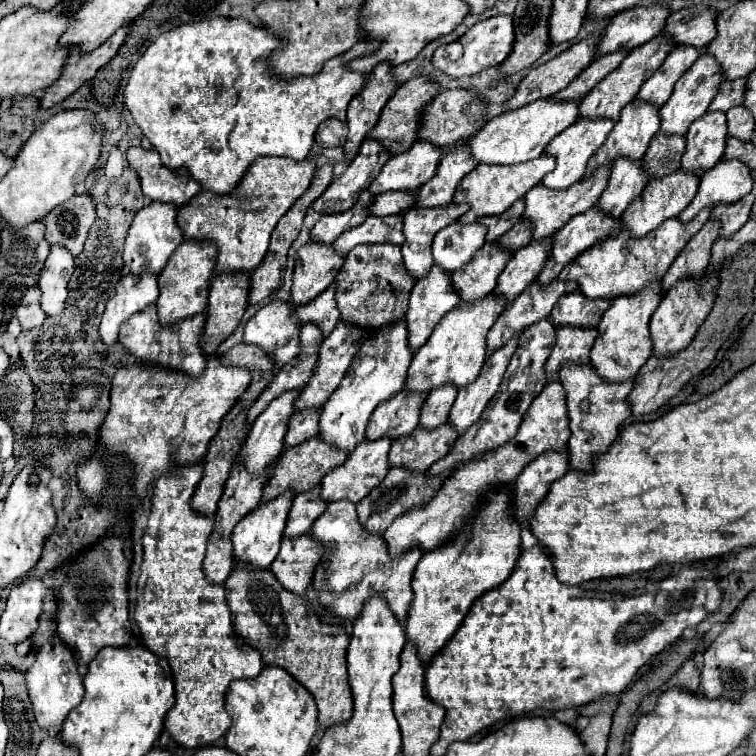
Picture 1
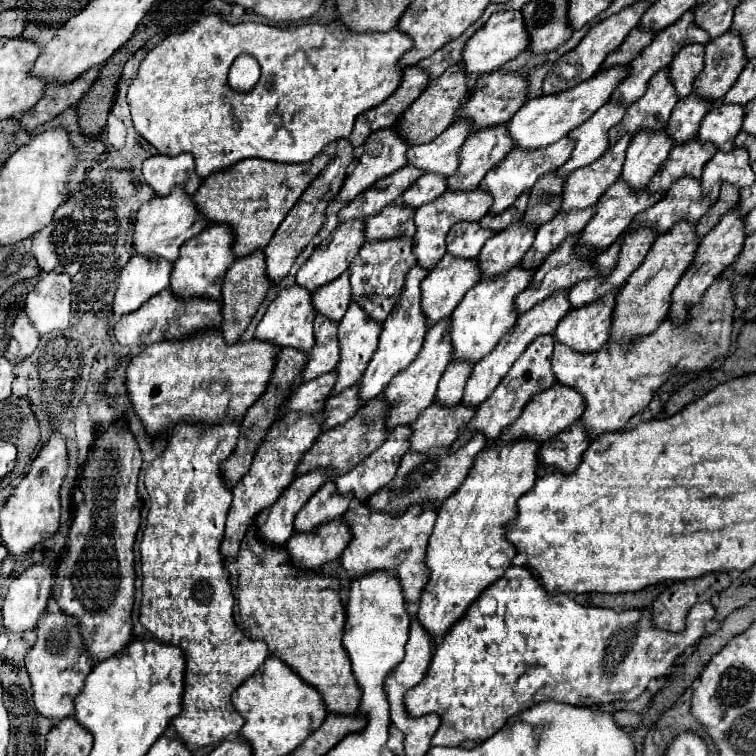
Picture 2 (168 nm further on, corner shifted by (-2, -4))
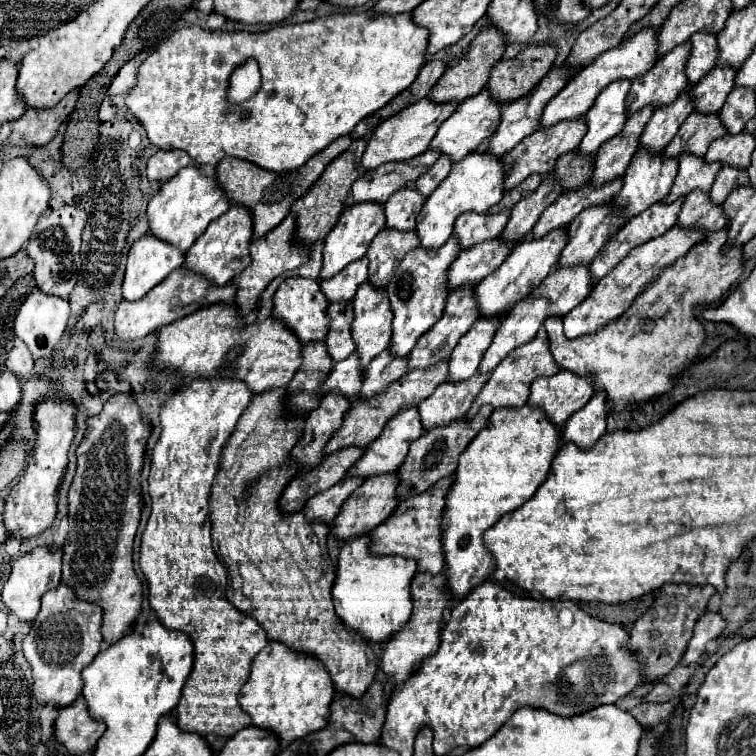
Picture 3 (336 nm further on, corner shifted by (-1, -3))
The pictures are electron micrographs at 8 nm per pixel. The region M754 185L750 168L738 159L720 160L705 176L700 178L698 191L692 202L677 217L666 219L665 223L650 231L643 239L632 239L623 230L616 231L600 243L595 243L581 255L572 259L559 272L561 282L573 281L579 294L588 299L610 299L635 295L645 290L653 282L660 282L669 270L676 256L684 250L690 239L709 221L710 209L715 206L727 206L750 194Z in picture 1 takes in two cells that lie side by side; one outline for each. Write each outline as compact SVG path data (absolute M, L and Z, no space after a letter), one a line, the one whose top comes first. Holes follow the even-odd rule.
M738 159L720 160L705 176L700 178L698 191L692 198L692 202L677 216L678 222L685 225L685 223L694 220L696 215L701 214L702 210L737 203L739 199L750 194L753 185L754 180L752 180L750 168L746 164Z
M710 209L702 210L701 214L685 225L678 222L677 217L666 219L665 223L654 231L650 231L643 239L632 239L623 230L616 231L600 243L595 243L581 255L572 259L559 272L561 282L573 281L578 287L579 294L588 299L610 299L635 295L645 290L653 282L660 282L662 276L669 270L676 256L684 250L690 239L709 221Z

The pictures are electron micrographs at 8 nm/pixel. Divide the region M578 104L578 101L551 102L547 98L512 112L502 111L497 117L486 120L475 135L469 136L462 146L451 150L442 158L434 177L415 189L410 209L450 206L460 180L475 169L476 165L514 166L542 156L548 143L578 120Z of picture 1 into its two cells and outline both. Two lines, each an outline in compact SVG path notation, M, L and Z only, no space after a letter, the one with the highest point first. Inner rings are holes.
M550 98L534 101L515 111L501 112L486 120L475 135L469 136L468 154L476 165L514 166L542 156L556 135L578 120L579 102L551 102Z
M465 141L462 146L451 150L442 158L434 177L415 189L410 209L450 206L460 180L475 169L475 166Z

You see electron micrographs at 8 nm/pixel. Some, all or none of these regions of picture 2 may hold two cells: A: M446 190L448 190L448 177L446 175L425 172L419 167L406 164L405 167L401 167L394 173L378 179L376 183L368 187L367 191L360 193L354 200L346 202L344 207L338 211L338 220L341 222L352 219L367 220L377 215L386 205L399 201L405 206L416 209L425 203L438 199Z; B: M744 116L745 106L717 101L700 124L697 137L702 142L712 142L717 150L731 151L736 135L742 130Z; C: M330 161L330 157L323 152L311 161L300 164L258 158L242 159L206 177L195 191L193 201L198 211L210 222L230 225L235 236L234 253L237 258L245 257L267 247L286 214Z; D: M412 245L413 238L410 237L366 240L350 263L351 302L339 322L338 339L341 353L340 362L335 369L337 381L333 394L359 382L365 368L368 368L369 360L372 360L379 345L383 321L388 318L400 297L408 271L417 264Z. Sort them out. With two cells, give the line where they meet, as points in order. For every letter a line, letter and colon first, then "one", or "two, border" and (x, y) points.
A: two, border (425, 172), (400, 196), (400, 200)
B: one
C: one
D: two, border (351, 300), (353, 299), (365, 312), (382, 323)

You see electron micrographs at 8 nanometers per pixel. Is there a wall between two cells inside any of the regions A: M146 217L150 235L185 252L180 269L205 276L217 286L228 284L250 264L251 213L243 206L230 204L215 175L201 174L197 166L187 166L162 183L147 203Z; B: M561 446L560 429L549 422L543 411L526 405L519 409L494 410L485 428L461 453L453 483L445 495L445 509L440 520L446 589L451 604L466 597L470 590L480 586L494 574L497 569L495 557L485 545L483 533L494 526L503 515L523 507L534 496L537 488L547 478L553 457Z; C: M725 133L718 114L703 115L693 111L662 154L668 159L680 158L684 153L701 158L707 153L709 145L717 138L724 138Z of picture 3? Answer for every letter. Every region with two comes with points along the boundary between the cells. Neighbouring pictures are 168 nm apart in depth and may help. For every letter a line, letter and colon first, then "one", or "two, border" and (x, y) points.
A: two, border (232, 205), (216, 217), (185, 252)
B: one
C: one

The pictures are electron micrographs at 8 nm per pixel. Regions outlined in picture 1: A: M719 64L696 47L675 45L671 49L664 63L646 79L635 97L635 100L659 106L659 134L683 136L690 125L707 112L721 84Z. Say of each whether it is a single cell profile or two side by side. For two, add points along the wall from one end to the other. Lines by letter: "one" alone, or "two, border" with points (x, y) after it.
A: two, border (701, 53), (677, 79), (668, 97), (659, 106)

